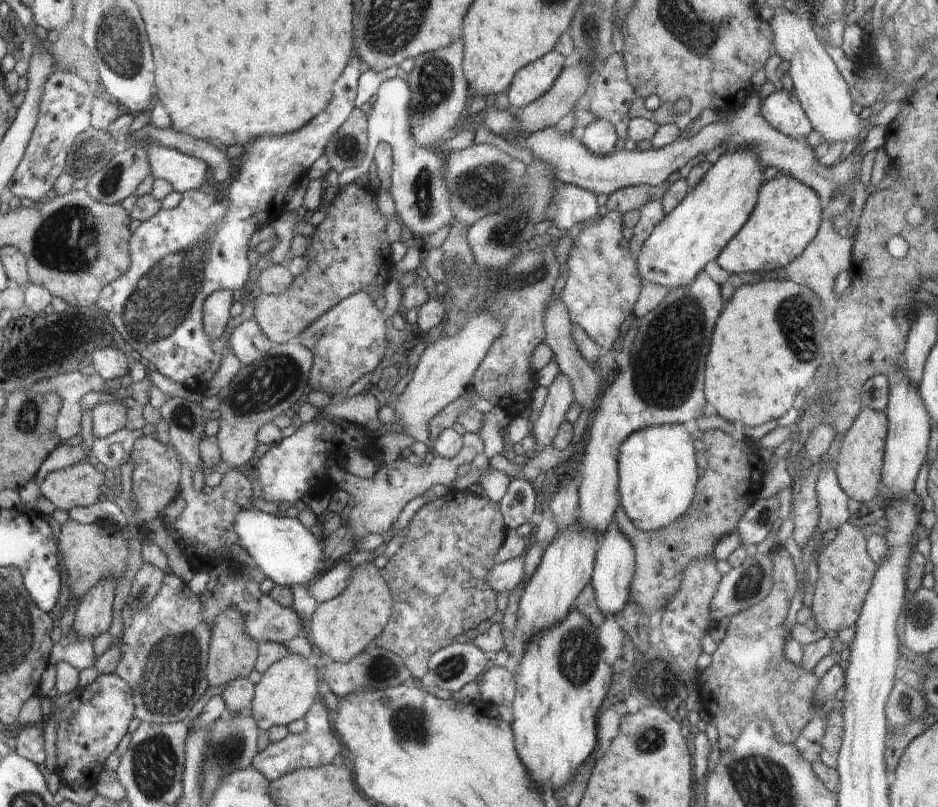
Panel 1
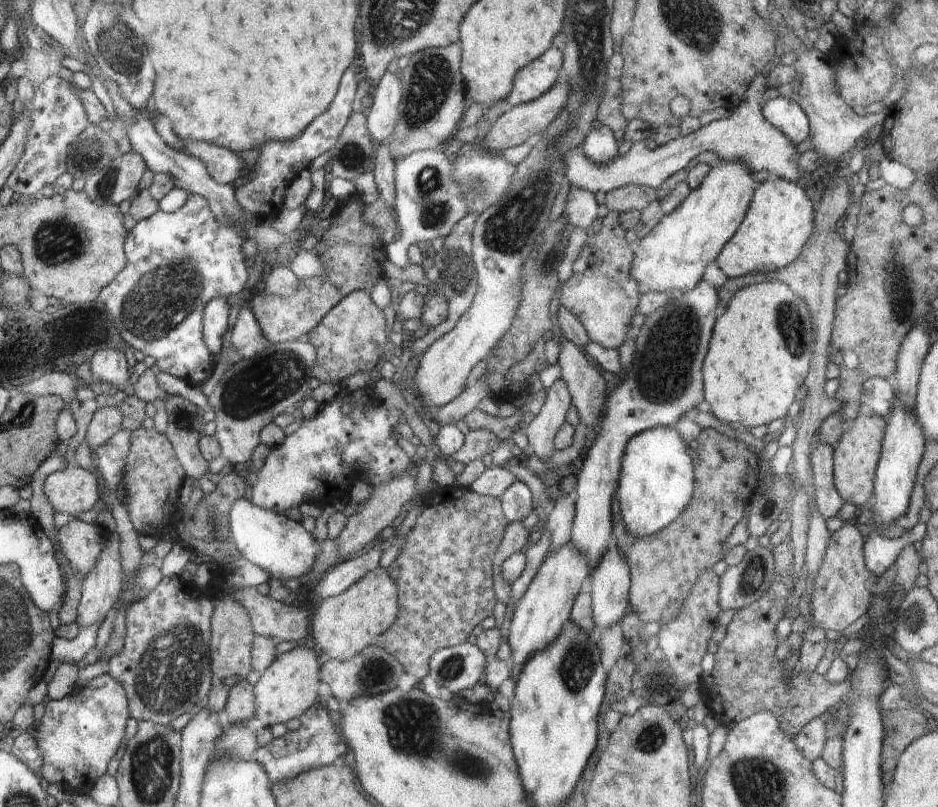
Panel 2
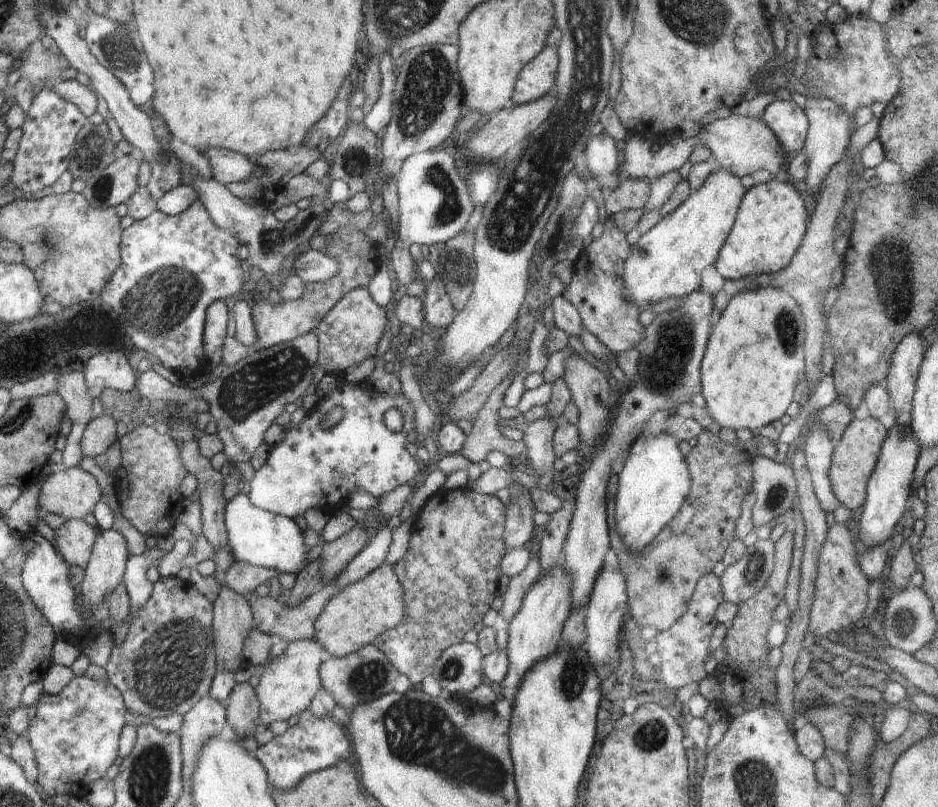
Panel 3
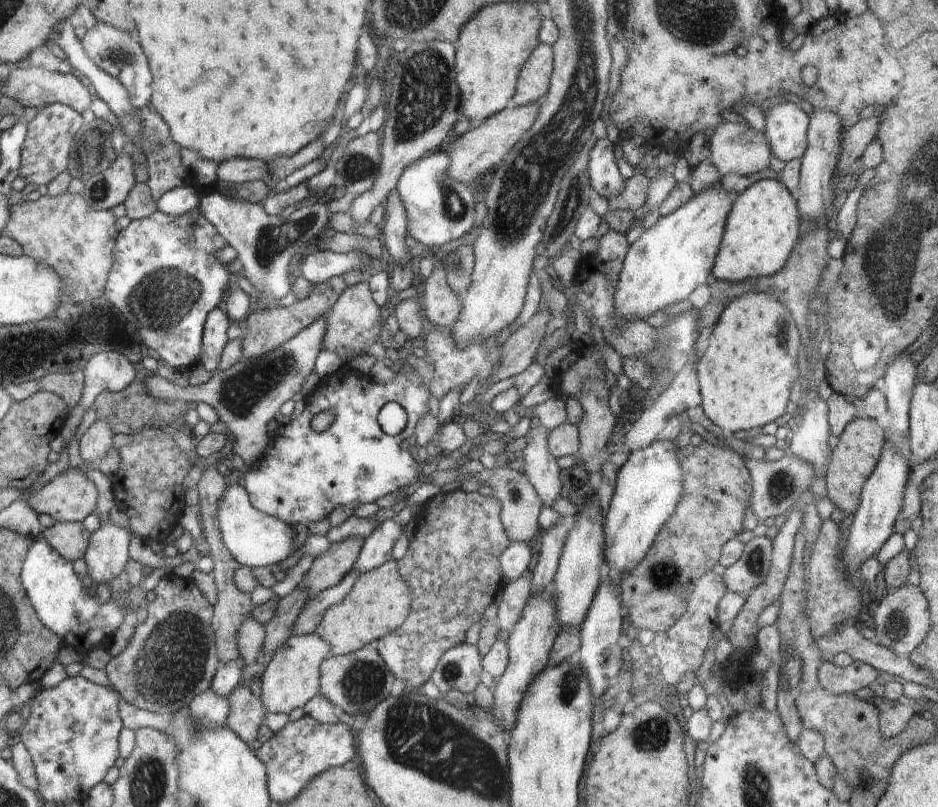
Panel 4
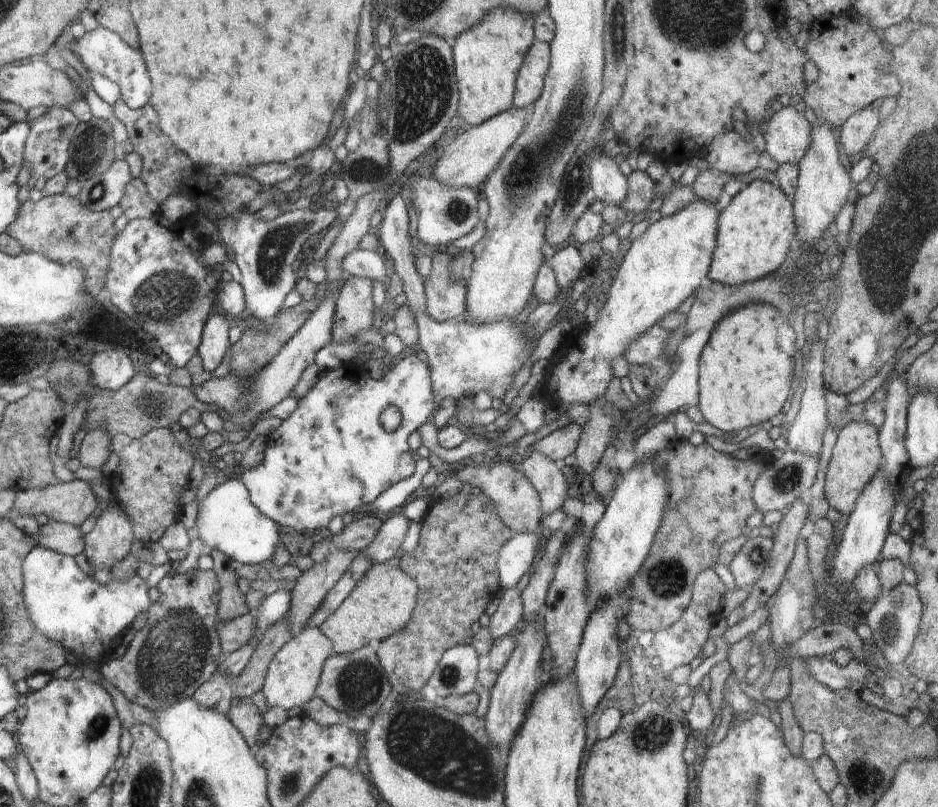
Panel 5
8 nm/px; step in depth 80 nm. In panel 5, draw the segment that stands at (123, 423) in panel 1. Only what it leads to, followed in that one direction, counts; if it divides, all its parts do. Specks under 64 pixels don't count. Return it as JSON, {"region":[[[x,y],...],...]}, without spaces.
{"region":[[[106,429],[87,431],[77,456],[82,466],[100,469],[112,452],[111,440]]]}

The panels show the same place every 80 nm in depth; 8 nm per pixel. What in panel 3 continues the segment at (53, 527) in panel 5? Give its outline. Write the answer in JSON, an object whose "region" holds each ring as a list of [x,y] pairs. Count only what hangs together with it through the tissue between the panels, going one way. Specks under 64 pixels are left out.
{"region":[[[68,519],[55,530],[55,548],[68,564],[86,568],[100,531],[84,519]]]}

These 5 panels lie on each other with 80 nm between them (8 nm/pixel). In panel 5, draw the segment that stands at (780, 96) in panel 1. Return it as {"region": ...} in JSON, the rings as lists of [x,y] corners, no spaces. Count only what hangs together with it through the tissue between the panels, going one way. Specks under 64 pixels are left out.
{"region":[[[792,105],[767,117],[766,150],[776,162],[798,164],[811,148],[812,126]]]}

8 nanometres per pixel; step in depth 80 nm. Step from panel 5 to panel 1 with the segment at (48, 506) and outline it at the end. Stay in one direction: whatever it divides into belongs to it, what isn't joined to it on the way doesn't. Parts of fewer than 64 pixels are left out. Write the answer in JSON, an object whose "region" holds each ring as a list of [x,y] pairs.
{"region":[[[82,460],[74,466],[50,471],[40,485],[43,496],[55,508],[69,511],[75,506],[96,504],[104,480],[102,472]]]}

